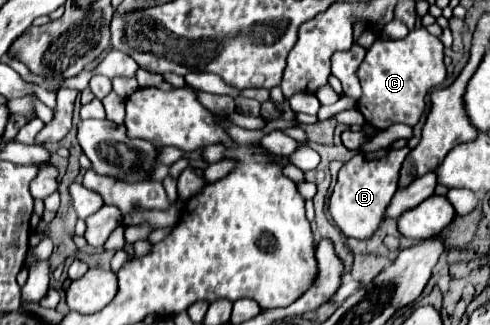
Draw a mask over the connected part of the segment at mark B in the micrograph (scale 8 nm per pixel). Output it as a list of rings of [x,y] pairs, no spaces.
[[[409,147],[383,149],[377,153],[359,151],[341,167],[333,193],[329,197],[329,215],[345,237],[369,239],[375,235],[375,231],[383,223],[383,211],[387,211],[387,203],[391,203],[397,191],[399,169],[409,151]]]

